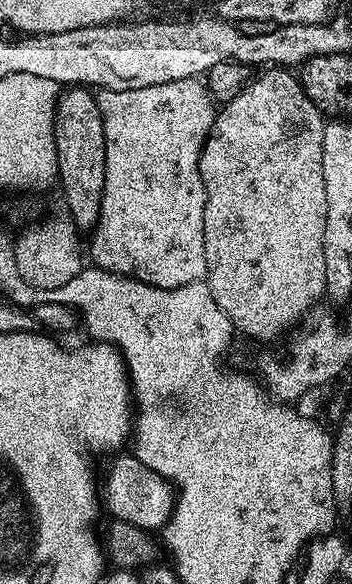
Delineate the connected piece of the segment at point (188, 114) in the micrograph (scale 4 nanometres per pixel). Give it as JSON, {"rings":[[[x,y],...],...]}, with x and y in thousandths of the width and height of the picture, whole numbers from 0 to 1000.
{"rings":[[[571,134],[420,146],[420,152],[276,158],[295,217],[295,324],[278,378],[261,390],[250,443],[287,464],[395,478],[455,495],[500,495],[585,474],[580,351],[585,332],[563,277],[585,235],[608,216],[614,178]]]}

